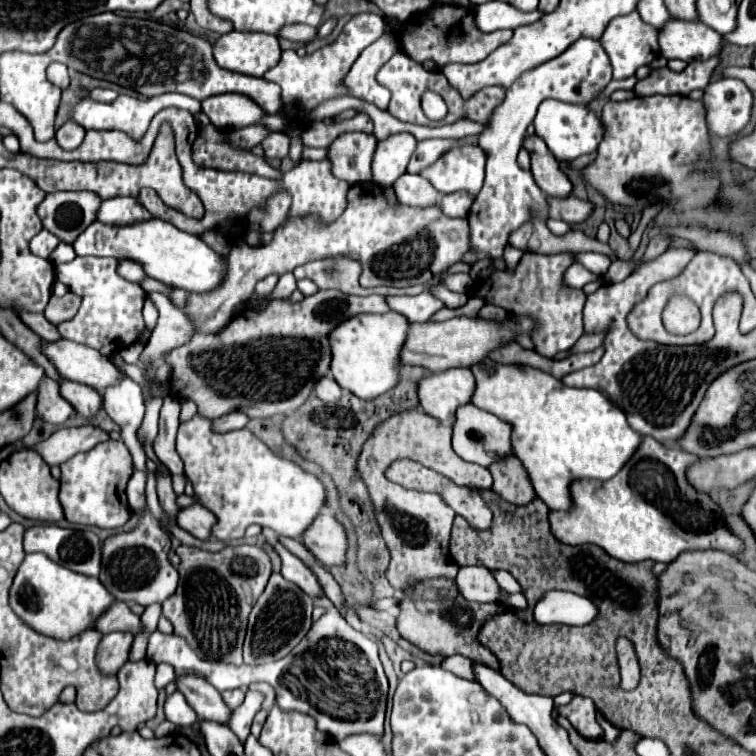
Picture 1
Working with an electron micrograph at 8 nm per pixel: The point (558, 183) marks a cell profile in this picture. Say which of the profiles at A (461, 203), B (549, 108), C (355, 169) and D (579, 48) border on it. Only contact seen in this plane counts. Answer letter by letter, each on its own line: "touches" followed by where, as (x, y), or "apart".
A: apart
B: touches (547, 147)
C: apart
D: touches (537, 184)

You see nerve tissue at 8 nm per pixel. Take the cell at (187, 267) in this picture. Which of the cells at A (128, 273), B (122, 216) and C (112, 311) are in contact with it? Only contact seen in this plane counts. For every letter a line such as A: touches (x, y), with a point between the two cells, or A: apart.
A: touches (135, 262)
B: touches (122, 224)
C: touches (99, 255)

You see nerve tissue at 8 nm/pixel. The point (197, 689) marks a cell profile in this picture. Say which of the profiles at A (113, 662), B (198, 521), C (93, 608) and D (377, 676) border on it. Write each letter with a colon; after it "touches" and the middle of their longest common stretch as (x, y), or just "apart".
A: apart
B: apart
C: apart
D: touches (203, 678)

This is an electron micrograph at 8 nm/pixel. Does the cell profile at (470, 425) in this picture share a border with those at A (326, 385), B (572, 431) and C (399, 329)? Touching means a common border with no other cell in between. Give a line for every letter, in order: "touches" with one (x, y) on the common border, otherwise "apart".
A: apart
B: touches (497, 418)
C: apart

